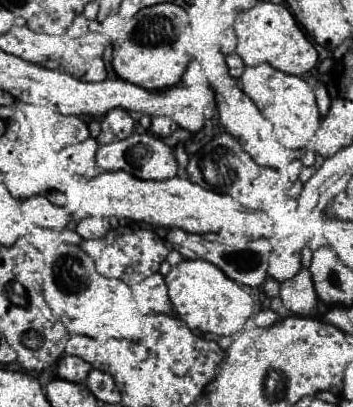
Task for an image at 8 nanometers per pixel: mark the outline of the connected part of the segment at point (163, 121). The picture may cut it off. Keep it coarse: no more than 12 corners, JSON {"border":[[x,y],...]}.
{"border":[[152,117],[150,129],[168,137],[176,129],[170,117]]}

